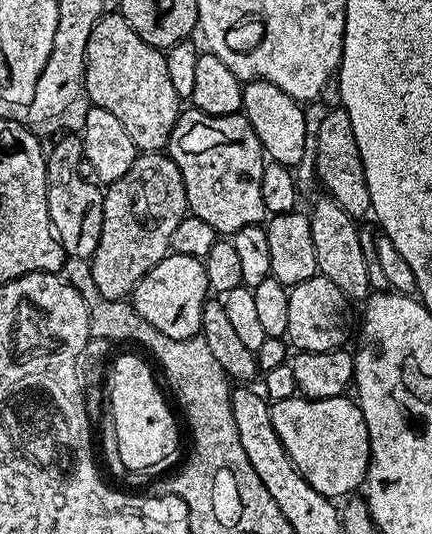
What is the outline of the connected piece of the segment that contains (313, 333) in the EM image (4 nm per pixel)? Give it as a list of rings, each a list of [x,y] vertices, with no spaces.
[[[314,276],[302,283],[291,286],[288,291],[290,299],[286,341],[293,350],[301,353],[314,351],[334,351],[345,348],[349,343],[348,332],[353,332],[352,309],[349,299],[330,283],[330,279]]]

